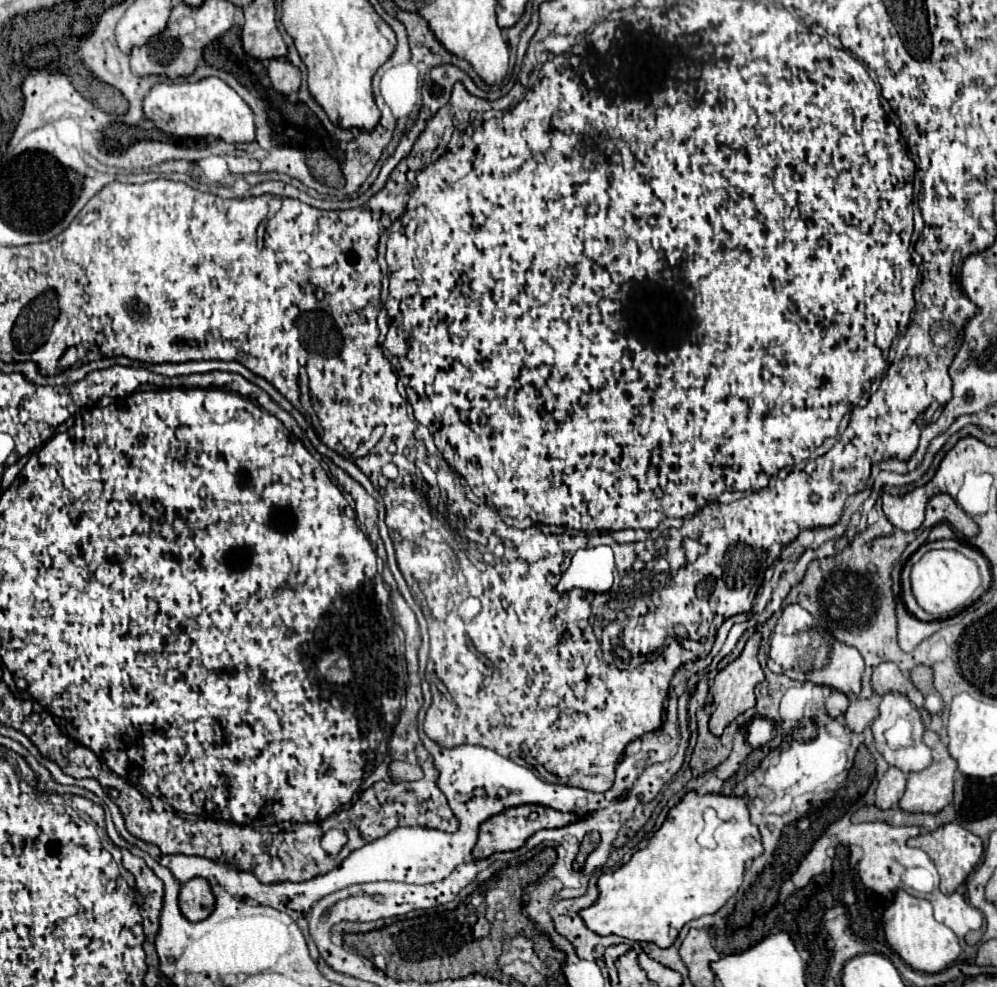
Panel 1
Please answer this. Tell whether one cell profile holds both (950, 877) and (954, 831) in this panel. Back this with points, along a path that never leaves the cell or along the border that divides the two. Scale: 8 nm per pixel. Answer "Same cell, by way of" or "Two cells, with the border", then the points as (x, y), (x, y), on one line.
Same cell, by way of (952, 854)

